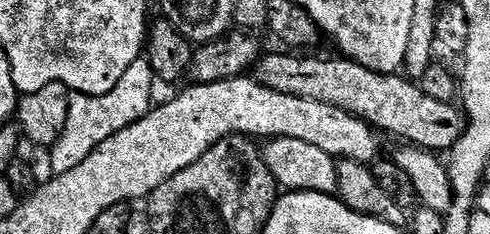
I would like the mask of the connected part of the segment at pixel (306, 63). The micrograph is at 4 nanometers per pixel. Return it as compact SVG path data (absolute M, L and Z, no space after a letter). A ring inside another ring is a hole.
M283 52L287 54L267 54L264 53L259 58L257 63L253 67L253 77L255 81L259 82L265 88L273 88L273 92L281 92L285 96L301 96L301 100L317 100L317 104L329 104L333 108L341 108L341 112L351 114L354 118L360 118L363 122L366 122L368 126L374 128L376 131L382 132L384 135L392 134L395 138L404 138L404 143L418 146L420 150L429 150L432 152L450 151L452 146L457 144L457 140L461 140L463 135L463 128L465 125L465 115L458 105L450 102L442 102L441 100L433 100L433 96L425 96L425 92L414 81L408 80L406 77L400 76L398 73L394 74L382 74L381 72L373 72L369 68L365 68L361 64L352 62L349 58L342 56L334 56L335 58L303 58L307 56L300 56L295 52Z

